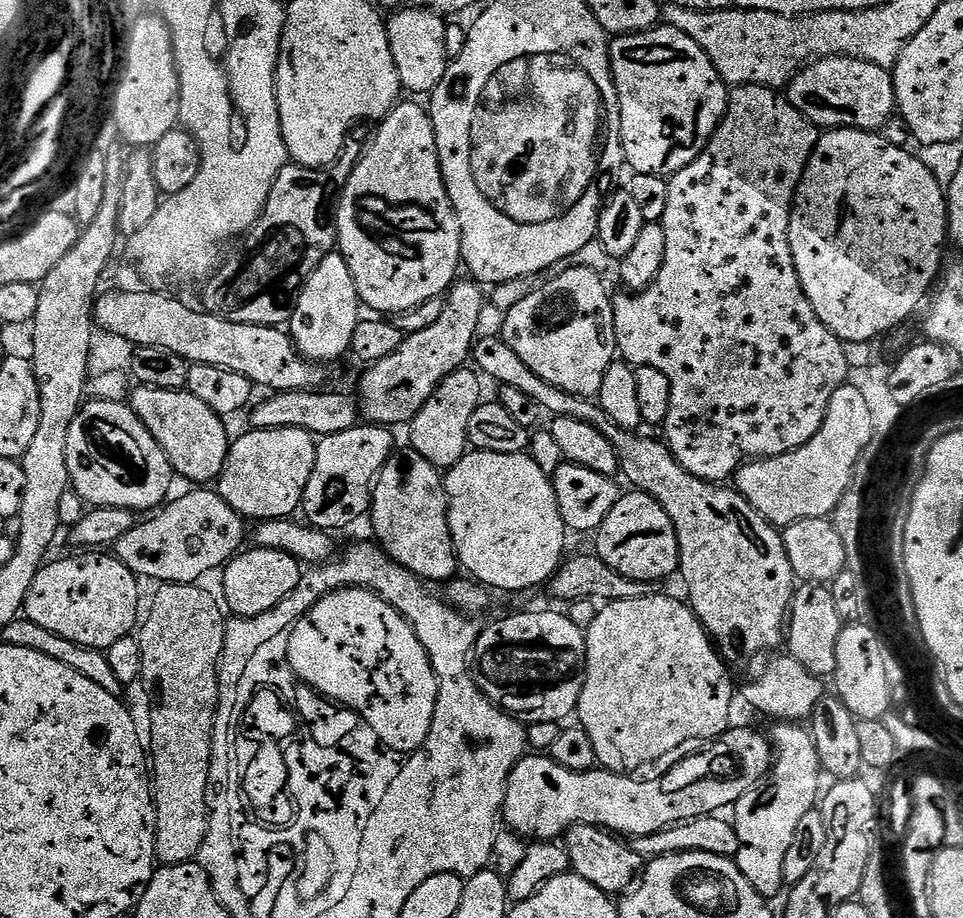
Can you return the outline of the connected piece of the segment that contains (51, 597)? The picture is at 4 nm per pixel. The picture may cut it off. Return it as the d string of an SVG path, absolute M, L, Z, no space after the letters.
M76 555L80 556L45 563L34 578L34 586L30 586L23 615L42 626L42 630L70 638L70 642L78 642L78 646L106 650L137 631L142 616L141 581L115 555Z

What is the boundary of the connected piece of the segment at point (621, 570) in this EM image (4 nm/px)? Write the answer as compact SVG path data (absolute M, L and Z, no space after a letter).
M628 490L617 500L595 533L595 555L628 580L663 582L680 570L680 547L674 526L662 506L646 492Z

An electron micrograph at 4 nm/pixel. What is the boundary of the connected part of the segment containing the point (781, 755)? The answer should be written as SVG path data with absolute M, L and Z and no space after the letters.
M776 722L772 726L770 740L774 745L775 763L771 773L762 786L742 793L734 805L734 823L740 843L734 859L746 882L765 898L785 891L782 865L794 842L794 830L798 830L798 822L802 822L803 816L817 807L822 792L822 769L811 731L796 722Z

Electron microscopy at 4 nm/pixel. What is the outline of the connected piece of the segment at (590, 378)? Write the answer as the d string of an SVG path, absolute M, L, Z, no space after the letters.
M568 268L565 272L557 271L557 276L549 275L545 284L528 292L504 316L504 332L502 338L550 386L558 386L558 390L566 390L575 396L589 398L599 397L602 378L606 378L606 370L618 356L616 347L616 331L614 330L613 293L608 293L604 280L592 268Z

